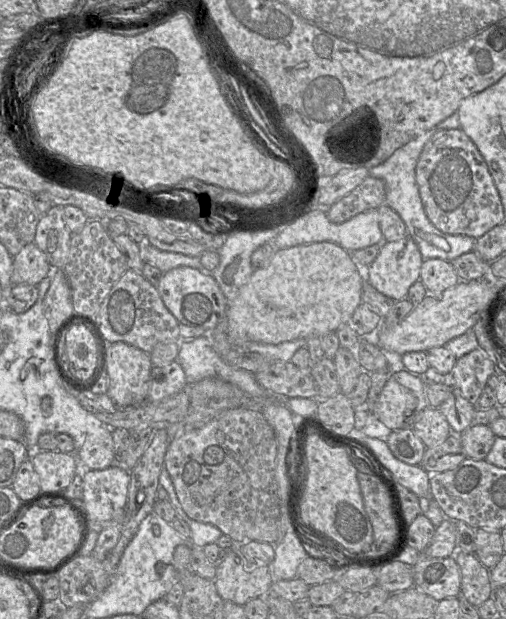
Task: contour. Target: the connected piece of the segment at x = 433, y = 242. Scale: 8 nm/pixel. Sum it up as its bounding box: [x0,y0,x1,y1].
[369,114,476,261]

